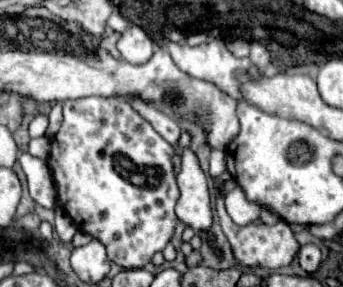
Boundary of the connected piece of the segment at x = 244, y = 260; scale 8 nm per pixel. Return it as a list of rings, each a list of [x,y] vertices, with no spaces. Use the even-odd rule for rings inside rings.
[[[222,197],[216,199],[216,211],[220,217],[222,231],[232,245],[232,255],[240,267],[266,267],[266,269],[276,271],[280,267],[290,265],[290,261],[294,259],[294,255],[298,251],[298,243],[296,243],[294,231],[288,227],[288,223],[278,221],[276,225],[264,225],[262,221],[256,221],[256,223],[250,223],[246,227],[240,227],[228,217]]]

